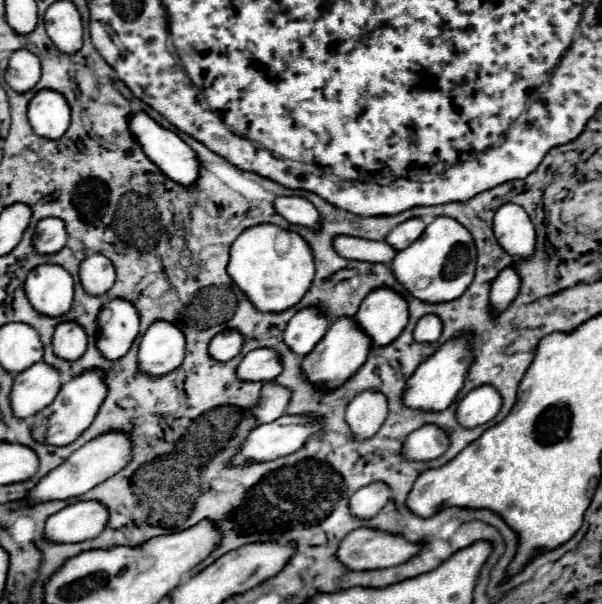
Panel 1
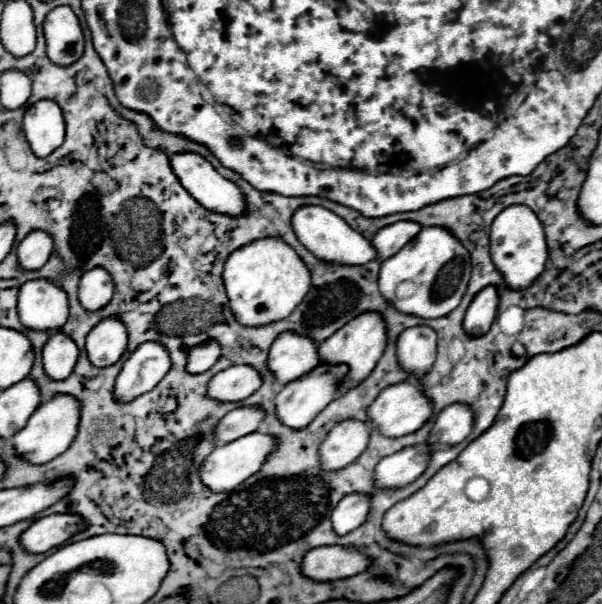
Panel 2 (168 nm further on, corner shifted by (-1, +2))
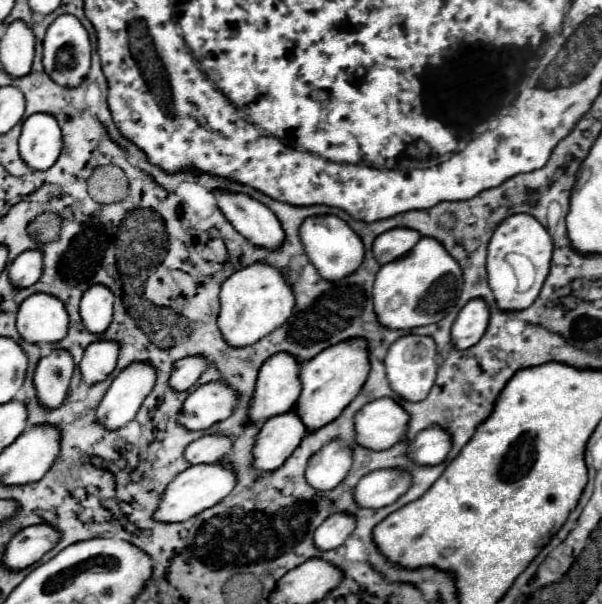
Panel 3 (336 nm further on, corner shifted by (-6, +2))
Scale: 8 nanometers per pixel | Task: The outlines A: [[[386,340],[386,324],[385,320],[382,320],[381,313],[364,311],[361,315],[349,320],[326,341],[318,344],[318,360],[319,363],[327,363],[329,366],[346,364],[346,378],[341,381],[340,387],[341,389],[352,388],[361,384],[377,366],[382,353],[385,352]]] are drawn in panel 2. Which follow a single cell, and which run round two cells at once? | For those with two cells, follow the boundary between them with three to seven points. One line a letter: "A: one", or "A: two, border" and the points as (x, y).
A: one

